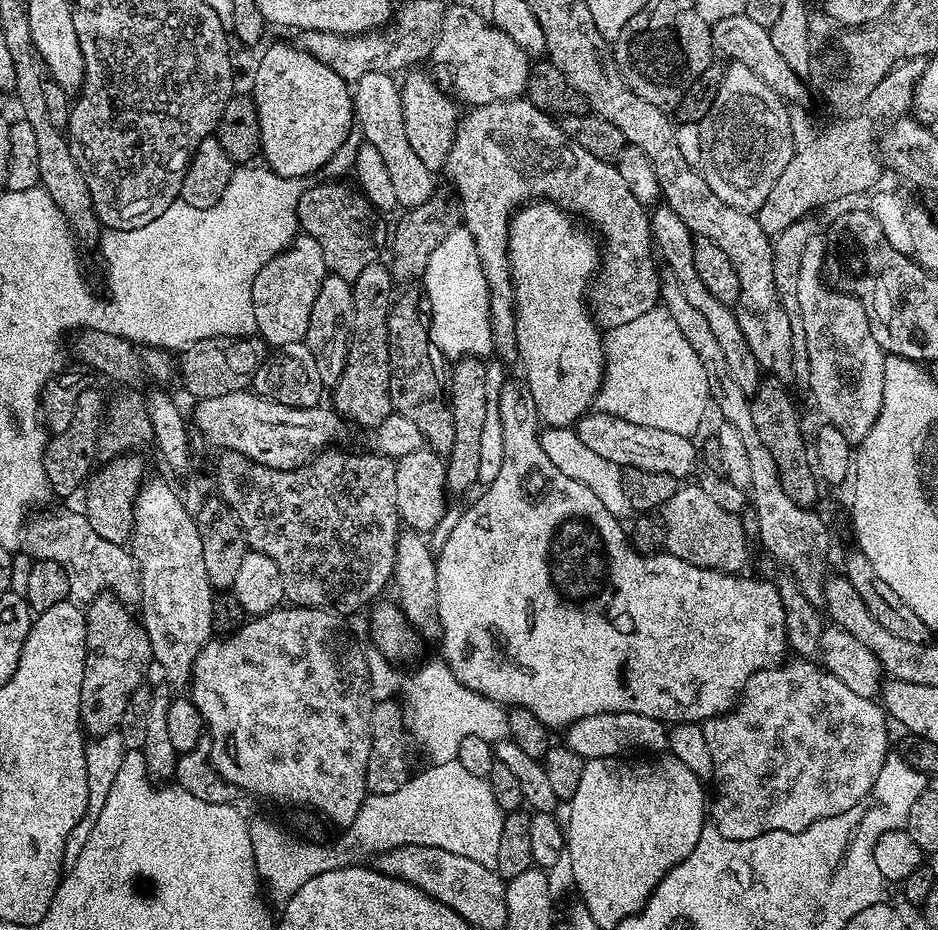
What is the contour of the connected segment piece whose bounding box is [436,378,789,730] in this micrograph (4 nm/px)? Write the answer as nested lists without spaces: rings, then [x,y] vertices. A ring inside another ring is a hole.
[[[505,379],[499,398],[500,417],[502,418],[502,438],[504,439],[504,457],[502,458],[502,470],[498,470],[498,478],[494,478],[492,484],[487,485],[483,489],[484,493],[461,514],[456,520],[456,525],[448,532],[448,537],[444,540],[444,545],[438,548],[436,556],[436,577],[438,578],[438,602],[436,609],[440,615],[440,646],[439,654],[444,663],[448,664],[450,670],[458,682],[462,682],[463,686],[470,690],[477,691],[478,694],[484,695],[488,699],[503,706],[519,706],[530,710],[530,714],[534,714],[534,718],[538,718],[550,730],[567,729],[569,724],[578,722],[578,718],[590,718],[590,714],[602,714],[603,712],[633,712],[634,714],[646,714],[646,718],[654,718],[660,720],[666,726],[673,724],[699,724],[703,725],[704,721],[710,719],[711,716],[719,716],[726,712],[731,712],[736,707],[736,702],[740,698],[741,692],[744,691],[748,679],[758,670],[763,668],[772,668],[776,664],[781,663],[785,659],[786,653],[789,651],[787,632],[786,632],[786,610],[783,609],[782,598],[779,596],[777,585],[771,580],[755,580],[749,574],[733,574],[730,572],[719,572],[713,568],[699,568],[690,562],[682,562],[682,558],[670,556],[667,554],[644,555],[636,552],[629,540],[629,533],[626,531],[625,525],[614,514],[610,514],[610,510],[606,510],[606,506],[602,506],[602,502],[598,502],[598,498],[594,494],[594,490],[590,490],[582,482],[574,482],[574,478],[566,478],[566,474],[562,474],[562,470],[558,470],[554,466],[554,462],[550,462],[550,458],[546,458],[546,450],[536,435],[542,429],[542,421],[538,410],[534,406],[534,394],[530,394],[530,386],[527,379],[512,380]]]

